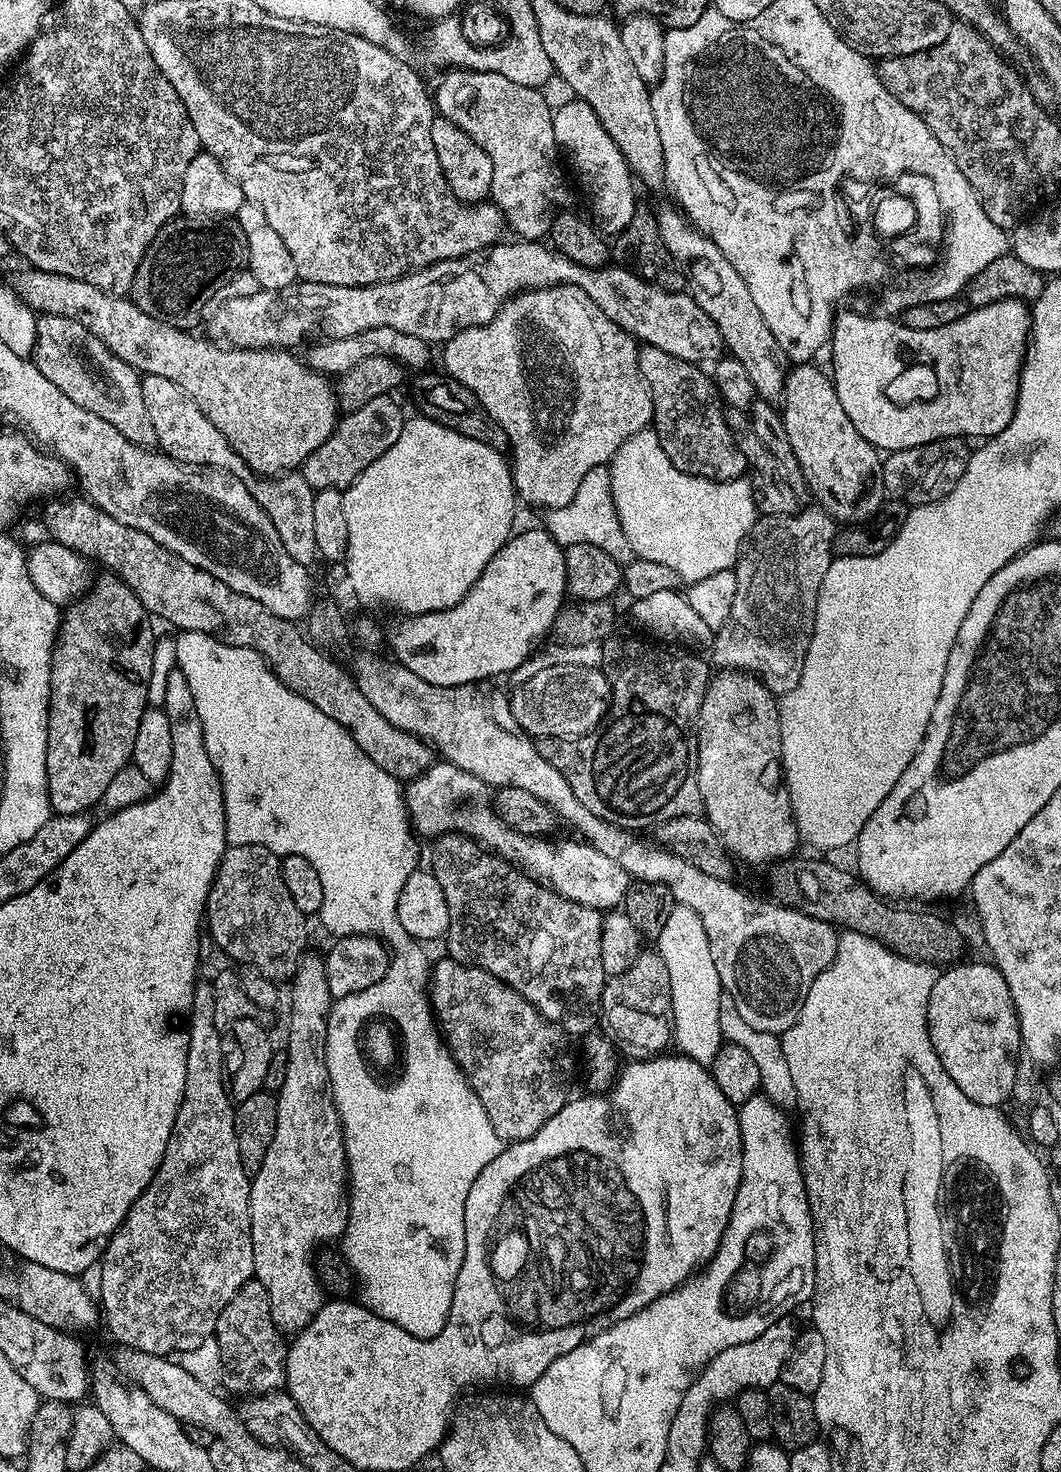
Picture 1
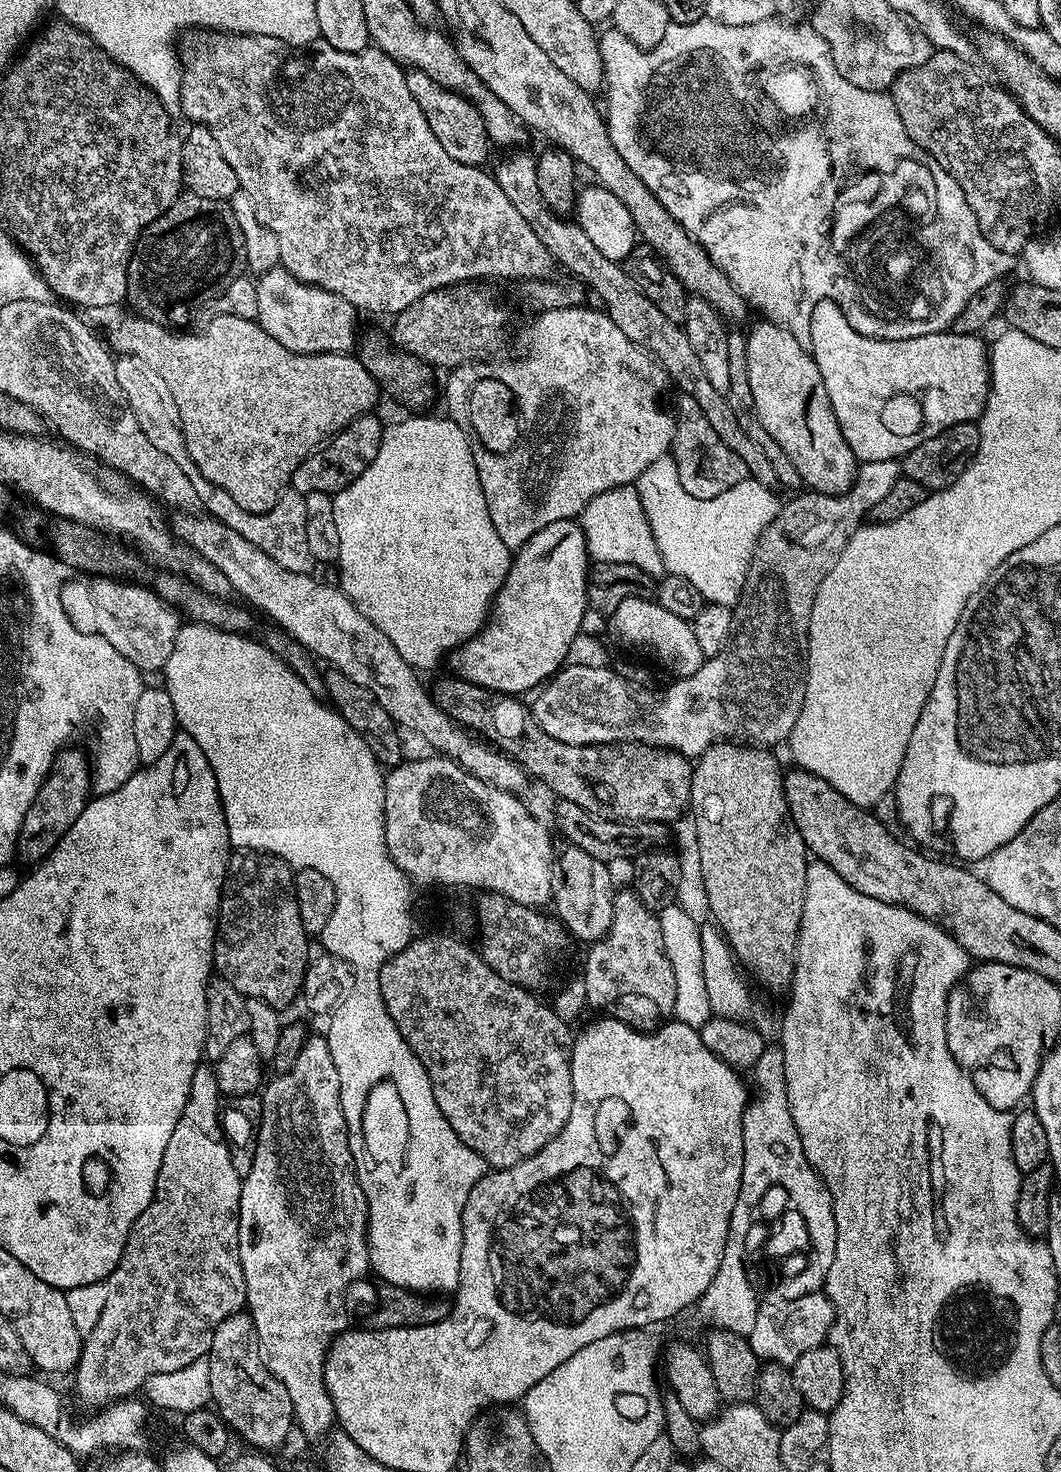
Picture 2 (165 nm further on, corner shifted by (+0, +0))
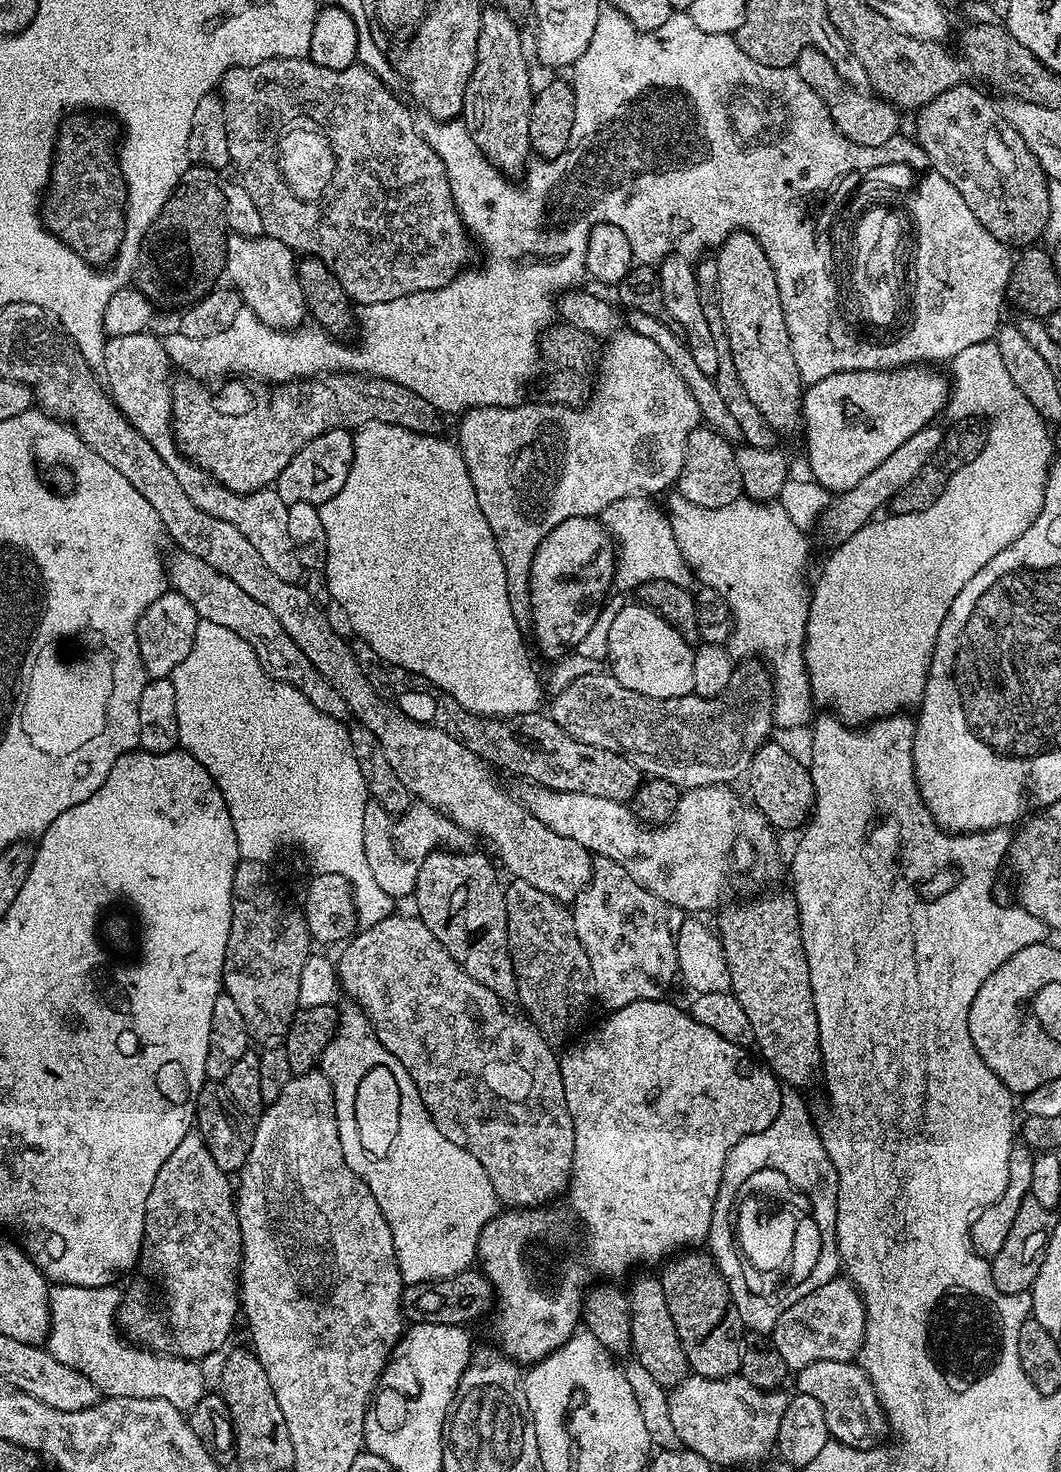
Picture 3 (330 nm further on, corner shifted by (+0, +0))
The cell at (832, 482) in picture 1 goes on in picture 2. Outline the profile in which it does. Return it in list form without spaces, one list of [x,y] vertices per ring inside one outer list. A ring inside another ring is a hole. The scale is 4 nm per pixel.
[[[767,318],[747,329],[746,335],[746,366],[750,370],[750,391],[754,394],[754,410],[758,414],[758,422],[786,450],[786,458],[794,462],[794,470],[798,470],[801,485],[813,492],[837,496],[850,486],[856,477],[858,461],[850,446],[842,438],[842,430],[838,426],[838,418],[834,418],[834,410],[830,406],[830,394],[826,394],[826,382],[822,382],[822,374],[814,362],[811,351],[790,334],[782,325]]]

